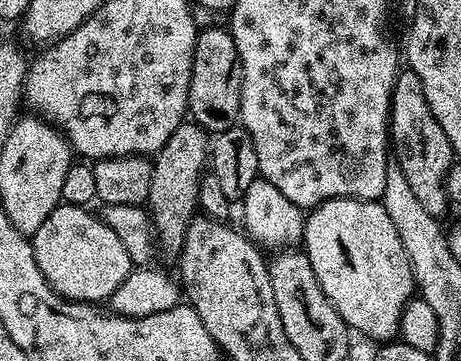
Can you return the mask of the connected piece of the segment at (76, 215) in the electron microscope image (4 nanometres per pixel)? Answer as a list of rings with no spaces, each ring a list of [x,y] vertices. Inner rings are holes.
[[[62,203],[43,219],[43,227],[31,234],[31,240],[35,263],[43,271],[43,279],[47,279],[60,297],[101,303],[127,279],[135,266],[127,255],[127,247],[123,247],[123,239],[96,212],[89,212],[93,211],[86,206]]]

